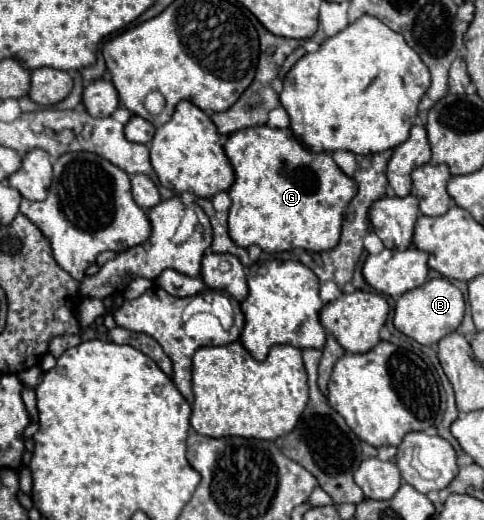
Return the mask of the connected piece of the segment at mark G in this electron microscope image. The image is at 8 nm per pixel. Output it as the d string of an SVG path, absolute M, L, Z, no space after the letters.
M270 126L244 128L230 134L224 152L236 174L236 180L228 190L232 198L228 228L230 238L238 246L248 248L252 244L258 244L264 252L284 252L290 248L326 252L338 244L342 216L348 202L356 194L356 182L336 166L330 152L312 152L310 148L304 148L288 128L280 130Z

